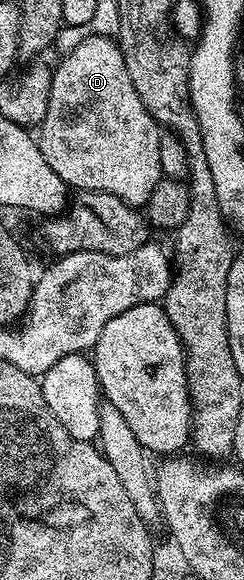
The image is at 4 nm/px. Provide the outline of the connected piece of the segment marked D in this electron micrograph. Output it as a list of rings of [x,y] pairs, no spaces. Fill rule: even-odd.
[[[92,32],[88,38],[81,39],[72,48],[71,55],[68,58],[61,59],[59,67],[56,65],[52,69],[49,108],[45,112],[43,125],[38,127],[37,141],[41,148],[41,156],[45,156],[45,160],[53,168],[53,172],[57,172],[57,176],[61,176],[63,182],[66,182],[68,187],[74,188],[76,191],[109,192],[113,196],[125,200],[131,206],[143,208],[146,207],[149,196],[153,196],[153,188],[157,188],[160,178],[164,177],[163,165],[161,164],[161,144],[163,143],[161,127],[156,122],[155,117],[147,110],[141,96],[137,94],[137,88],[133,86],[133,80],[129,80],[129,72],[125,68],[125,56],[121,52],[118,41],[114,37],[98,32]]]

